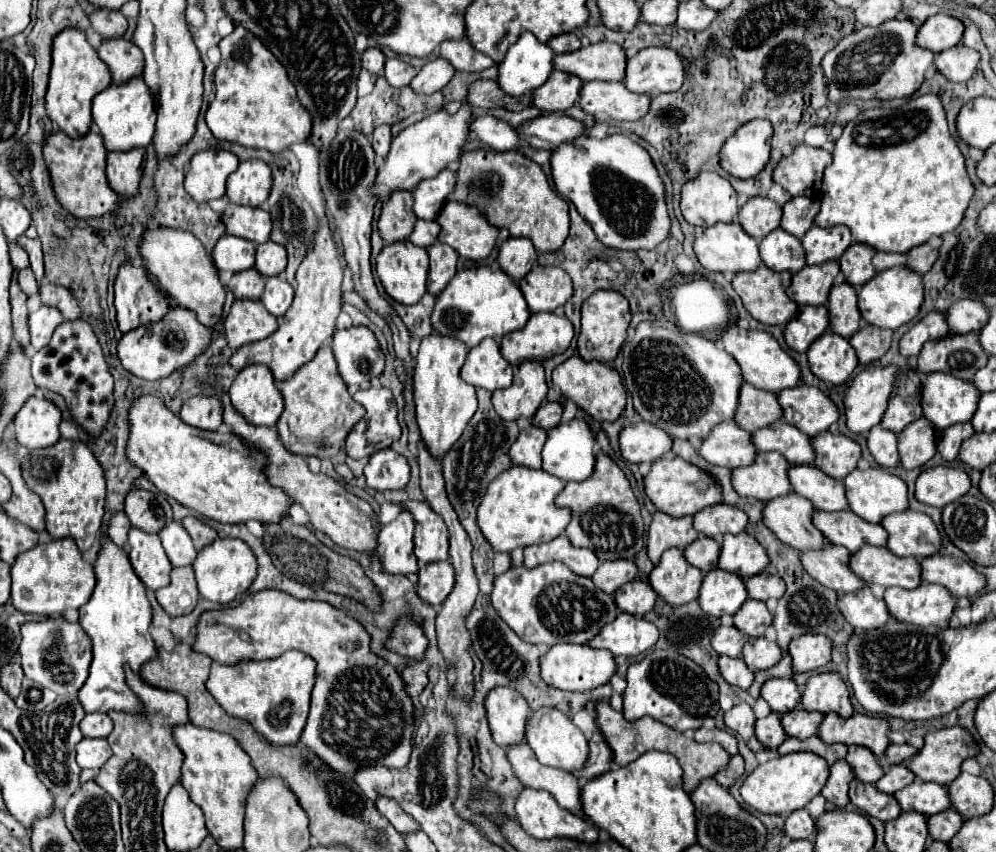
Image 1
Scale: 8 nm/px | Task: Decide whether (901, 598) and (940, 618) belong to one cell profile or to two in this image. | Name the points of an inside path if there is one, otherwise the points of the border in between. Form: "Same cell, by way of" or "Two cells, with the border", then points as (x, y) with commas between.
Same cell, by way of (907, 618)

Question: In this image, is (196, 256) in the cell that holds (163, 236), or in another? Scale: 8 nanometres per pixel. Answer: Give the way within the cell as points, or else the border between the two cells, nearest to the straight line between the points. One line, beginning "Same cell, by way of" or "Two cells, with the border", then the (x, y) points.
Same cell, by way of (180, 246)

